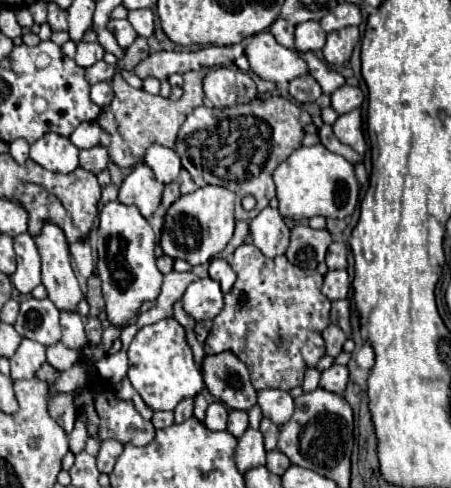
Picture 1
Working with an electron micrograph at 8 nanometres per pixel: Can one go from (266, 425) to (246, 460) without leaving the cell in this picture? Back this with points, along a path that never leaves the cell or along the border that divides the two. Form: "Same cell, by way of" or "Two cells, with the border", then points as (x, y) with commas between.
Two cells, with the border (259, 430), (261, 431), (264, 437), (264, 446), (266, 452)

